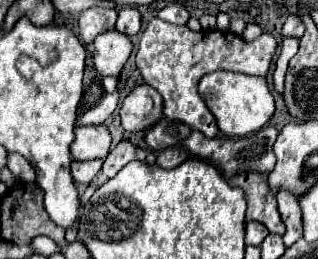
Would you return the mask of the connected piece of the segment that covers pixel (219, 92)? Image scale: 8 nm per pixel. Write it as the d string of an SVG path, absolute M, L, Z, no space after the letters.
M209 72L199 82L199 96L215 116L219 130L229 138L247 136L263 128L273 116L275 102L269 92L267 80L261 76L247 76L237 72Z

